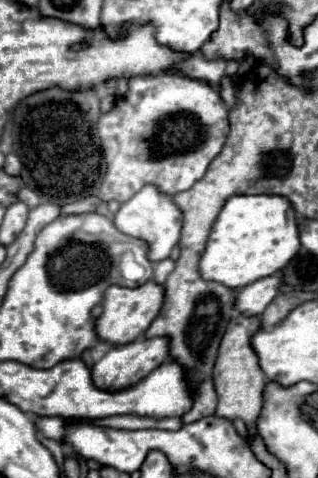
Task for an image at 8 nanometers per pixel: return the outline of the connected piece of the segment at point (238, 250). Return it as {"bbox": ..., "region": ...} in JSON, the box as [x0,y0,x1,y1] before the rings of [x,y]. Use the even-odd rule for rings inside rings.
{"bbox":[199,195,301,289],"region":[[[233,195],[233,197],[229,197],[225,207],[221,209],[217,221],[213,223],[207,247],[201,255],[201,261],[199,261],[201,277],[207,281],[219,281],[231,289],[237,289],[237,287],[245,287],[257,279],[279,273],[297,255],[297,251],[301,247],[297,219],[299,217],[297,217],[291,201],[287,201],[281,195]]]}

